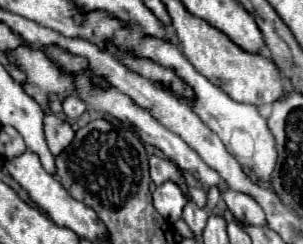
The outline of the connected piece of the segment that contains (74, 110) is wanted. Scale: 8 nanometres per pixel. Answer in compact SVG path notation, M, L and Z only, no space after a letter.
M68 96L68 98L62 102L62 106L64 106L64 114L66 114L68 118L72 118L72 120L76 120L78 116L82 116L84 110L86 110L86 104L84 104L78 96Z

